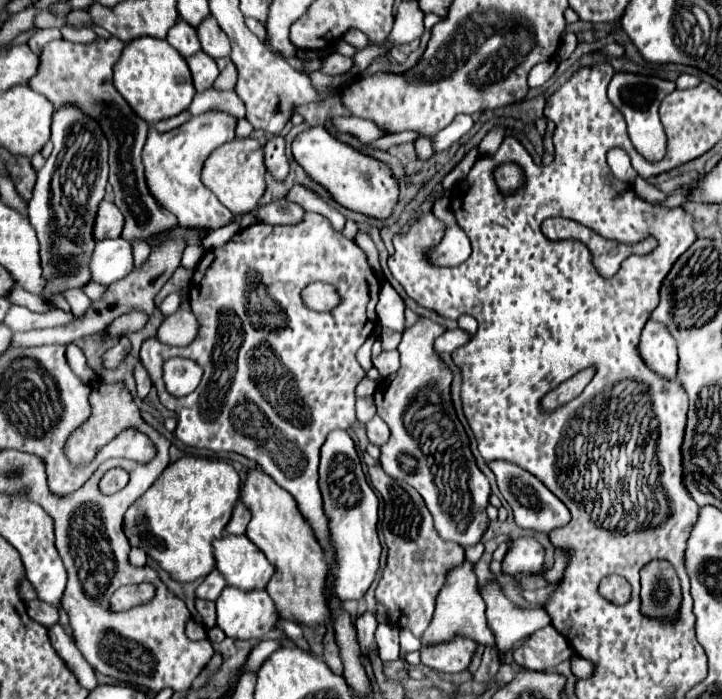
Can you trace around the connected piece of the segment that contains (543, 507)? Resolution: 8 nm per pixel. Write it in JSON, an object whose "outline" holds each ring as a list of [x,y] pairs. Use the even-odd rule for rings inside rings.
{"outline":[[[492,461],[490,469],[494,471],[498,489],[504,495],[504,499],[508,501],[508,505],[512,507],[514,519],[520,527],[550,533],[550,531],[554,531],[558,527],[566,527],[570,523],[568,507],[548,487],[544,487],[542,481],[538,481],[532,473],[520,469],[514,463],[506,463],[506,461]],[[528,505],[534,505],[534,507],[528,507]]]}

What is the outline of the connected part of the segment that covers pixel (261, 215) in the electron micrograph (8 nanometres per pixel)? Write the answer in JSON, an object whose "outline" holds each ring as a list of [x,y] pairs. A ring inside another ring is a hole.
{"outline":[[[276,199],[268,205],[258,207],[258,221],[262,223],[272,223],[272,225],[294,225],[298,219],[302,219],[304,209],[296,203],[290,203],[286,199]]]}

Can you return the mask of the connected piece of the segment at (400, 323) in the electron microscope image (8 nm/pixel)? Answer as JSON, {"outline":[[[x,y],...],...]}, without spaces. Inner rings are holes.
{"outline":[[[384,283],[380,289],[380,301],[376,305],[376,315],[382,327],[402,333],[404,331],[404,301],[390,283]]]}

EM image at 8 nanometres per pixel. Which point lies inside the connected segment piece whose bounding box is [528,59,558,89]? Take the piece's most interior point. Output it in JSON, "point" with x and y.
{"point":[541,73]}

